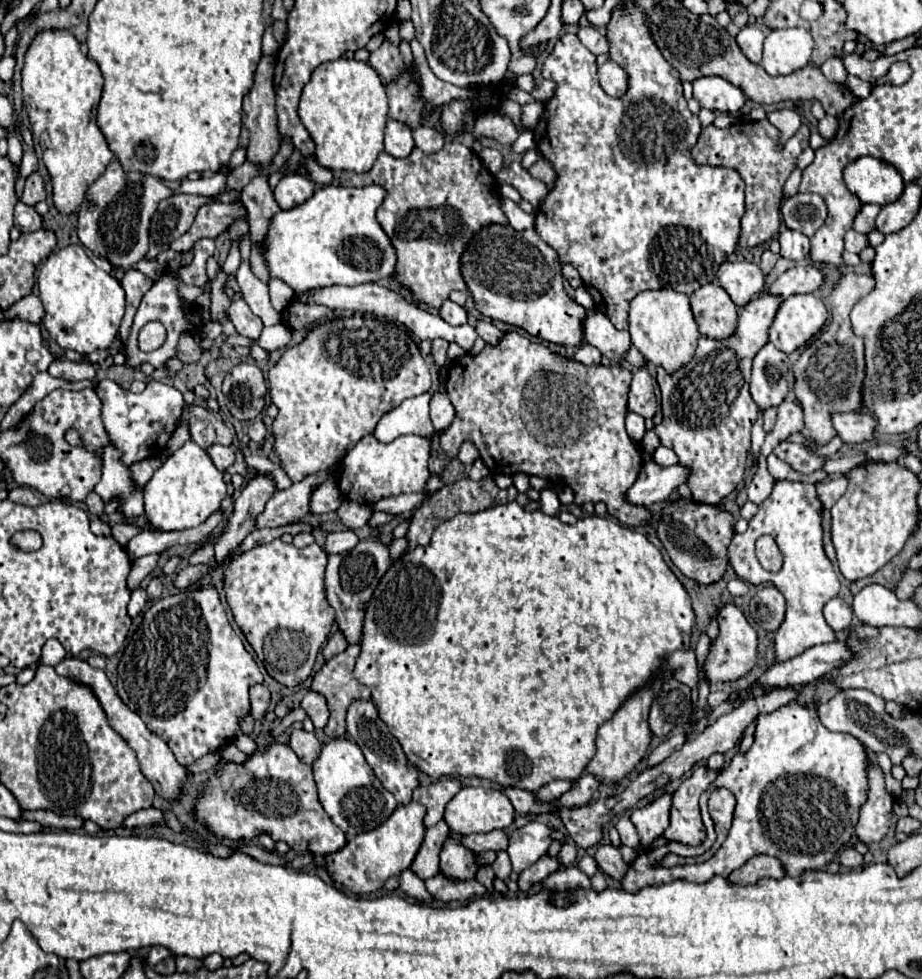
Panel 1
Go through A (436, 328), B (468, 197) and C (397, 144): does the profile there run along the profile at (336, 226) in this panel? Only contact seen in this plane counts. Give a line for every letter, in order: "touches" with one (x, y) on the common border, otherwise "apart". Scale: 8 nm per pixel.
A: touches (335, 284)
B: touches (376, 217)
C: apart

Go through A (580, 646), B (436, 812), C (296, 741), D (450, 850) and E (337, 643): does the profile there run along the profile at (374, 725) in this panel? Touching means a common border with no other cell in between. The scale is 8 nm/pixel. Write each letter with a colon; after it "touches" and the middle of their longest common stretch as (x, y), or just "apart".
A: touches (383, 720)
B: touches (412, 791)
C: apart
D: apart
E: apart

